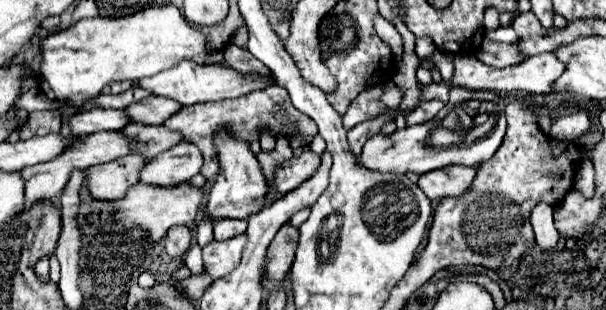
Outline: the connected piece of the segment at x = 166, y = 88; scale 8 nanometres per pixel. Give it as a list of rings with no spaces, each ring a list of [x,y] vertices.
[[[183,60],[175,64],[173,68],[167,68],[165,72],[159,72],[151,78],[143,78],[137,82],[139,88],[155,94],[155,96],[165,96],[181,106],[193,106],[201,102],[215,102],[215,100],[225,100],[225,98],[237,98],[243,94],[249,94],[259,88],[267,88],[269,80],[261,78],[257,74],[251,76],[241,76],[237,70],[225,66],[225,64],[195,64],[191,60]]]

